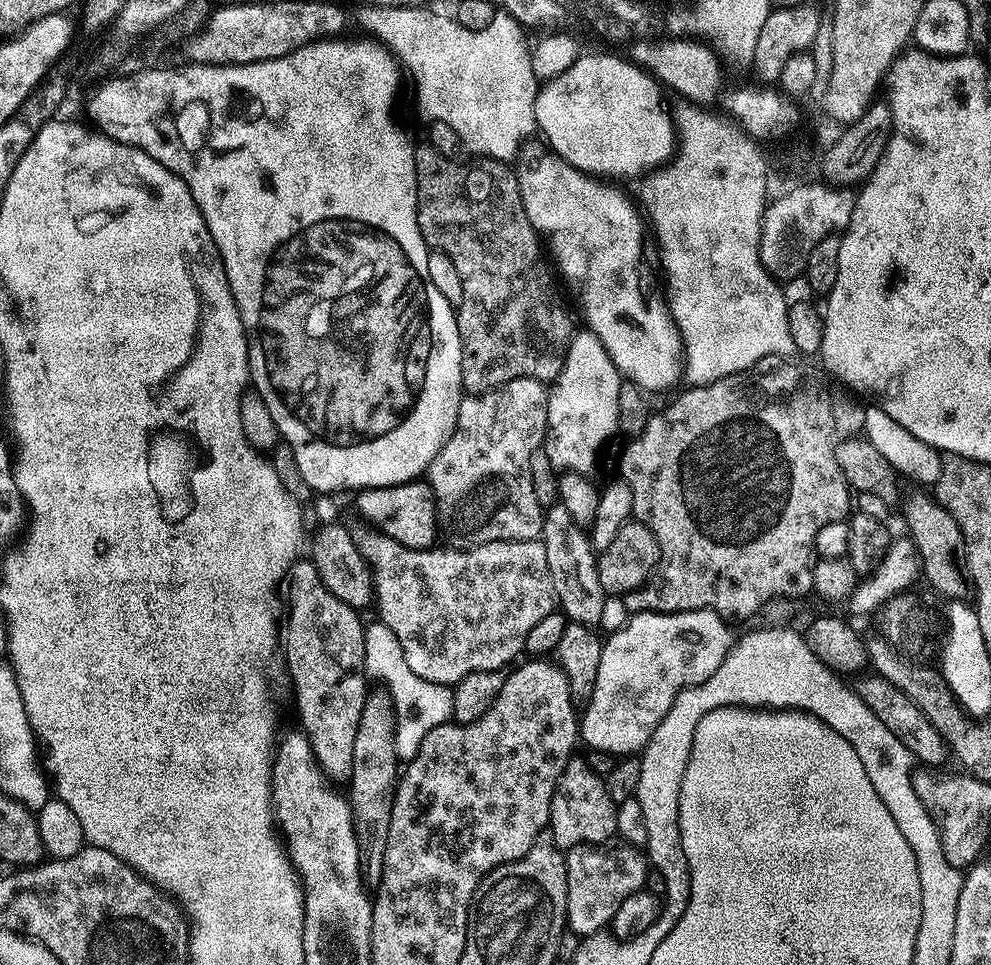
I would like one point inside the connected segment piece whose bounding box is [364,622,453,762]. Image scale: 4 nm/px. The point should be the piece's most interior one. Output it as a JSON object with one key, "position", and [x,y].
{"position":[420,704]}

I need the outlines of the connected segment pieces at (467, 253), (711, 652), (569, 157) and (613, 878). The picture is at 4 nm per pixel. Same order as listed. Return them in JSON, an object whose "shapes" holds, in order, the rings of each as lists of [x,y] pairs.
{"shapes":[[[[430,146],[423,147],[416,148],[416,217],[418,218],[418,226],[422,230],[422,238],[428,243],[429,249],[445,252],[450,258],[450,262],[454,262],[454,267],[457,268],[458,274],[462,278],[462,302],[456,308],[456,325],[462,342],[463,391],[468,394],[479,394],[499,388],[500,385],[508,384],[511,380],[521,380],[522,378],[555,382],[560,376],[560,371],[564,369],[564,360],[574,335],[574,327],[572,328],[571,322],[568,321],[564,300],[560,297],[559,290],[556,289],[557,277],[554,275],[546,256],[546,261],[544,261],[544,256],[540,253],[541,237],[530,222],[530,218],[526,218],[526,206],[522,202],[520,183],[515,171],[503,160],[476,158],[472,160],[474,161],[473,164],[459,164],[461,162],[459,159],[438,154],[438,150],[434,150]]],[[[699,608],[693,612],[638,612],[629,619],[628,623],[623,624],[617,632],[611,633],[603,641],[604,649],[602,650],[602,658],[598,658],[598,678],[594,678],[594,690],[592,697],[586,702],[585,710],[582,712],[582,719],[578,724],[578,736],[581,741],[584,740],[589,745],[591,751],[608,752],[613,758],[628,758],[633,754],[643,753],[644,747],[650,742],[650,738],[654,734],[654,730],[658,730],[658,726],[662,722],[662,718],[666,718],[666,714],[674,706],[674,698],[682,690],[693,688],[696,684],[706,682],[706,678],[710,678],[710,674],[714,674],[714,670],[718,670],[718,666],[722,666],[722,662],[726,658],[728,651],[732,649],[734,643],[734,635],[730,629],[729,621],[725,617],[720,616],[717,612],[712,612],[708,608]]],[[[584,54],[574,62],[574,66],[570,66],[570,70],[562,70],[562,74],[539,85],[533,102],[536,127],[539,135],[545,136],[547,147],[578,170],[597,178],[639,177],[645,170],[663,165],[674,152],[674,120],[660,101],[660,91],[661,85],[631,59]]],[[[609,842],[606,844],[580,844],[566,852],[568,861],[568,914],[566,924],[577,936],[592,936],[611,925],[618,906],[630,894],[645,887],[644,879],[650,873],[645,853],[635,844]]]]}

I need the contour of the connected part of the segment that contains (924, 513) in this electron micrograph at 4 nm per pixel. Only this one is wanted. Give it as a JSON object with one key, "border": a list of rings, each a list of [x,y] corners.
{"border":[[[931,495],[916,496],[908,508],[908,528],[907,531],[920,555],[923,579],[928,579],[929,586],[937,588],[942,595],[949,596],[949,601],[967,601],[973,595],[974,587],[971,576],[962,570],[961,561],[960,564],[956,561],[956,552],[963,553],[965,546],[964,536],[954,518],[950,518],[948,511],[940,507]]]}

